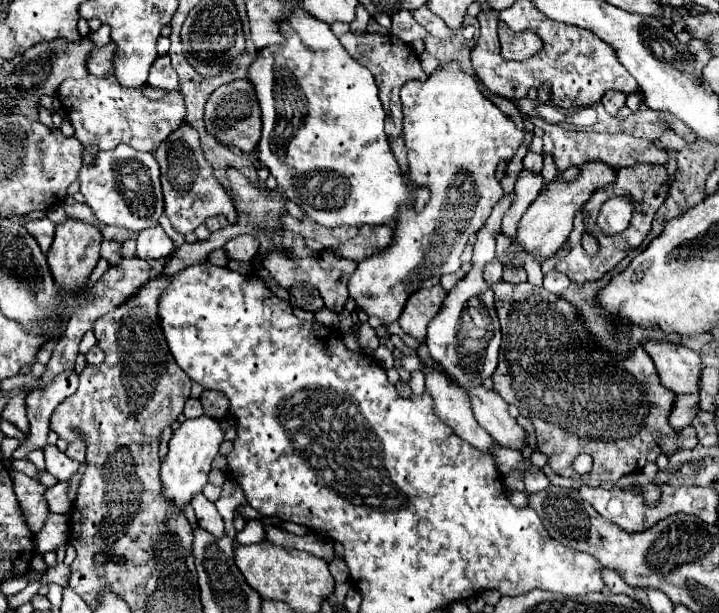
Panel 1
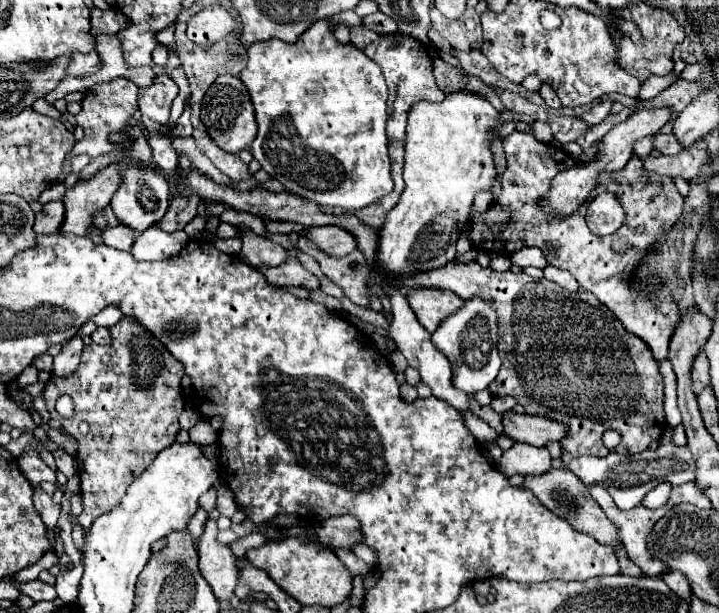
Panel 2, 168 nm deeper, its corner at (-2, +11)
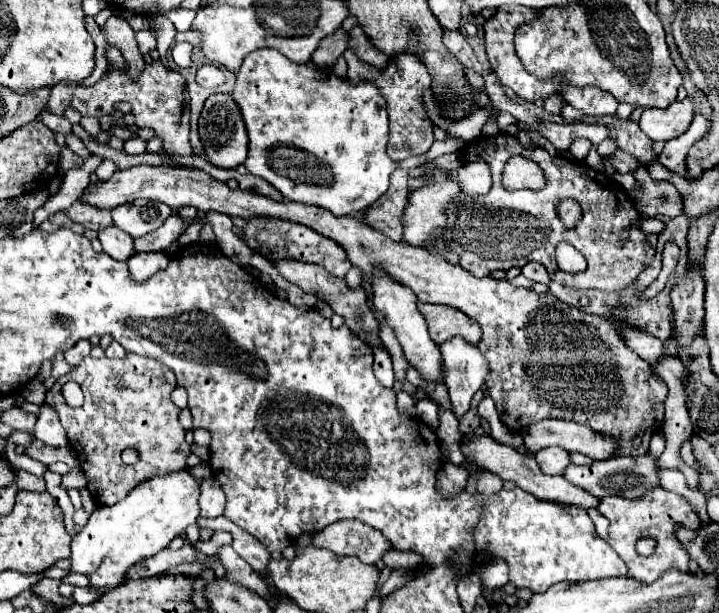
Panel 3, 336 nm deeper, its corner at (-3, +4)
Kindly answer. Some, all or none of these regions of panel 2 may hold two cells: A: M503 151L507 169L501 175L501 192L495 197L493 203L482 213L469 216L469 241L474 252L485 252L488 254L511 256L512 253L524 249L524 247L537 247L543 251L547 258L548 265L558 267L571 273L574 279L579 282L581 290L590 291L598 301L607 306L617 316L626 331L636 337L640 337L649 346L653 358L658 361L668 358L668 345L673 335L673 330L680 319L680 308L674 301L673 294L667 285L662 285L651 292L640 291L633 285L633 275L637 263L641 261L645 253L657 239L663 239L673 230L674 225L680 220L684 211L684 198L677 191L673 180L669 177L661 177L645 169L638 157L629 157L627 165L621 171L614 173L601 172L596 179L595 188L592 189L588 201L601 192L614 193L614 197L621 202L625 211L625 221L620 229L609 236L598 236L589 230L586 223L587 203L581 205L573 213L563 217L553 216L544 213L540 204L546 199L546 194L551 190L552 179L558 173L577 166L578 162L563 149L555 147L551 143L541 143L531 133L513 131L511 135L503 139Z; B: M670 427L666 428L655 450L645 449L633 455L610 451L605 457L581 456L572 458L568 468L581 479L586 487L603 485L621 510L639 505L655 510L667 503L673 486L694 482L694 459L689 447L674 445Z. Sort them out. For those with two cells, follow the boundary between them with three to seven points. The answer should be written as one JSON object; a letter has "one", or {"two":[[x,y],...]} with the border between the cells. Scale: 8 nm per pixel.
{"A":"one","B":{"two":[[672,486],[667,481],[659,482],[642,499],[642,504]]}}

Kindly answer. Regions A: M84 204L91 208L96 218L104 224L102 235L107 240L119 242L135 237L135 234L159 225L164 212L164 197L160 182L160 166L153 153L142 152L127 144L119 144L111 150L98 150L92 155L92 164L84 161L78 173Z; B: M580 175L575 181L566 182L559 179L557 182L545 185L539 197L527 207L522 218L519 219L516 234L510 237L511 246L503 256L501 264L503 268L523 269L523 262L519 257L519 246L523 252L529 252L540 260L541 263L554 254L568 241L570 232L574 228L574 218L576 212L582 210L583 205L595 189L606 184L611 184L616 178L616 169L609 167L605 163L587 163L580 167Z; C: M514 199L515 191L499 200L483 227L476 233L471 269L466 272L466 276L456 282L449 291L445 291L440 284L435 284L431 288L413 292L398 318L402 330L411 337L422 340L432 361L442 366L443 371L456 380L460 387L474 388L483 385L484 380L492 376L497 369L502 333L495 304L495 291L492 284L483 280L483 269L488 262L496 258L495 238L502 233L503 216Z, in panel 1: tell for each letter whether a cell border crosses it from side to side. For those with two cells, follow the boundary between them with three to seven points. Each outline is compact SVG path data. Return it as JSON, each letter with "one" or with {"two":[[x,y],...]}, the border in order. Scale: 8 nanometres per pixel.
{"A":{"two":[[104,225],[117,225],[128,229],[134,234]]},"B":"one","C":{"two":[[447,291],[440,303],[440,307],[427,324],[423,340]]}}

